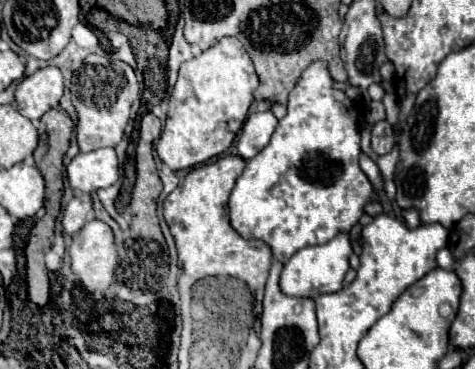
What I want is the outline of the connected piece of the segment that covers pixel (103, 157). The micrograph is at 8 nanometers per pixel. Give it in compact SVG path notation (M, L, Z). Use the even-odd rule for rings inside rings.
M113 149L79 153L67 165L67 179L75 193L93 193L119 179L119 163Z

